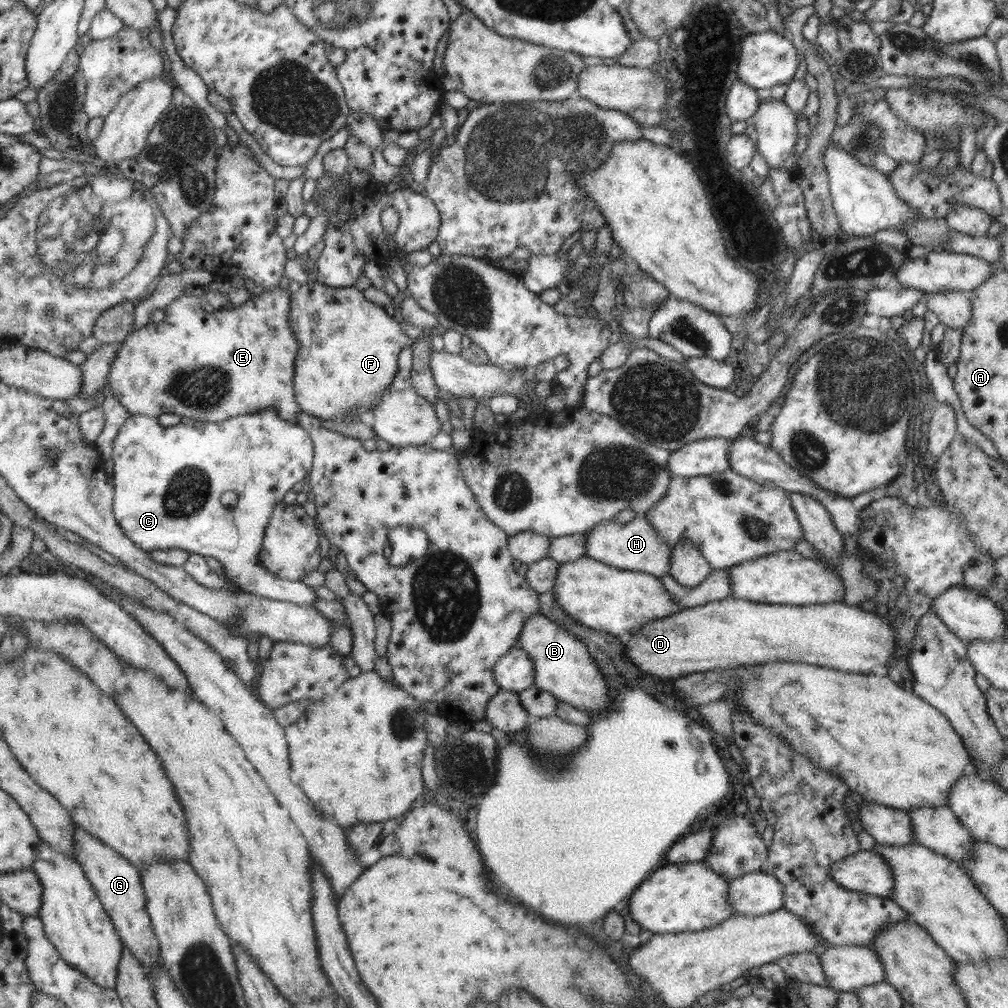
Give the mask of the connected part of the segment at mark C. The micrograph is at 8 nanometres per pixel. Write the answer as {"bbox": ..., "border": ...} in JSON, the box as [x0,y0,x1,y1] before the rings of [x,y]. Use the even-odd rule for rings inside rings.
{"bbox":[111,409,316,606],"border":[[[271,409],[263,410],[259,413],[244,414],[234,418],[226,419],[224,422],[186,422],[182,421],[176,426],[165,427],[155,417],[149,417],[146,415],[130,415],[127,421],[120,426],[118,434],[113,442],[113,451],[111,454],[113,472],[113,512],[116,518],[116,523],[121,525],[124,534],[140,549],[146,552],[154,552],[154,550],[163,549],[183,549],[192,555],[199,555],[204,558],[211,557],[218,560],[222,565],[225,575],[234,583],[246,592],[260,595],[264,598],[271,598],[272,600],[293,602],[300,606],[313,606],[316,600],[316,593],[314,588],[306,585],[300,581],[293,581],[283,578],[278,578],[275,574],[268,572],[264,567],[260,566],[258,562],[258,556],[260,555],[260,549],[262,549],[262,543],[264,540],[264,531],[268,527],[270,517],[274,512],[274,508],[283,503],[286,492],[292,490],[296,482],[300,482],[306,478],[313,465],[313,442],[310,435],[304,430],[298,423],[288,422],[281,419],[277,412]],[[225,492],[234,492],[238,496],[238,502],[234,508],[226,508],[222,506],[220,497]]]}

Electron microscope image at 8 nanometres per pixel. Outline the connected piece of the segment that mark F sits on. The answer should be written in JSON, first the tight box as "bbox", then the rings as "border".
{"bbox":[289,280,412,420],"border":[[[309,280],[291,294],[289,325],[299,344],[294,359],[294,400],[312,416],[324,420],[352,420],[373,410],[384,394],[390,391],[396,372],[398,354],[404,346],[412,345],[400,323],[390,317],[384,307],[368,301],[355,287],[330,287]]]}

